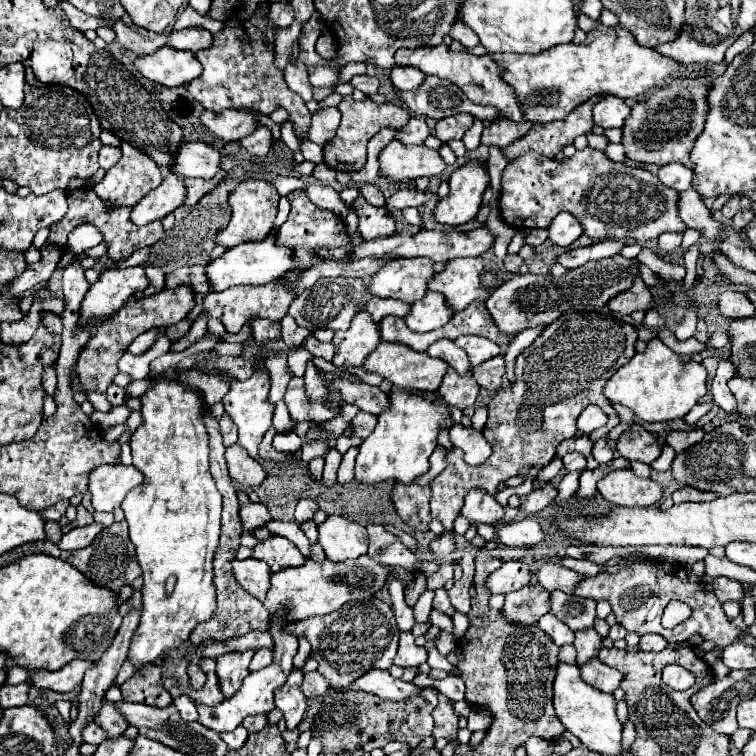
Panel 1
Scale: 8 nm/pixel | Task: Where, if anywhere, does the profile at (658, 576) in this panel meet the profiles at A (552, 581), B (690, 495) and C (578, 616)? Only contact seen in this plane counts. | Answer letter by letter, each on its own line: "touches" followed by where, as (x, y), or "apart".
A: touches (577, 584)
B: apart
C: touches (585, 597)

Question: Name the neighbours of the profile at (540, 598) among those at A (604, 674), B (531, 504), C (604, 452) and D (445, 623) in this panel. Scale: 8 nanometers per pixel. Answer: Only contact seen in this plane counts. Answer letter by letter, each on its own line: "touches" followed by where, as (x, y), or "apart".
A: apart
B: apart
C: apart
D: apart

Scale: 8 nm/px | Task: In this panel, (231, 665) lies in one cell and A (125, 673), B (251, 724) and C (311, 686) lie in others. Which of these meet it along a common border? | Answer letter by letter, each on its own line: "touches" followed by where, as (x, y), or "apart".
A: apart
B: apart
C: apart

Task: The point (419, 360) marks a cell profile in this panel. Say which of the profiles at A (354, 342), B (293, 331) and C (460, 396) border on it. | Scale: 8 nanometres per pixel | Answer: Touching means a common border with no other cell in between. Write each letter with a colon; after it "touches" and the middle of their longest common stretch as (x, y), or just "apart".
A: touches (371, 352)
B: apart
C: touches (442, 379)

